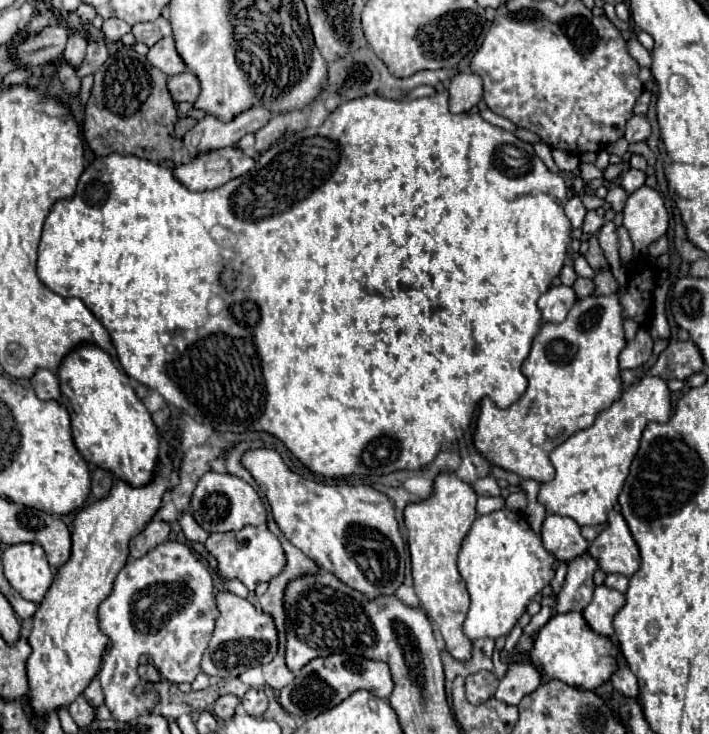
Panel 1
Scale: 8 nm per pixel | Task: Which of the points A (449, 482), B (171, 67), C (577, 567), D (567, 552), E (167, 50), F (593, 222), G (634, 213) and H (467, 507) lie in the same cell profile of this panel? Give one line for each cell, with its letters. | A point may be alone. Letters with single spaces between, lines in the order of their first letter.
A H
B E
C
D
F
G

